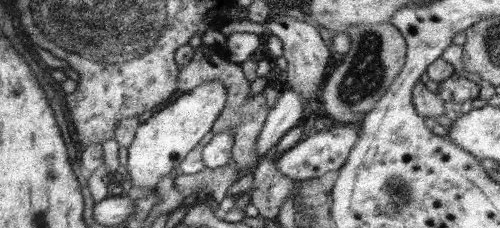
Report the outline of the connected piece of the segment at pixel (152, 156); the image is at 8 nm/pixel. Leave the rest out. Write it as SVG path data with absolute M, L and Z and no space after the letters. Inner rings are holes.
M209 81L187 91L174 103L163 108L141 123L135 138L128 147L128 175L136 188L155 188L160 177L168 176L172 169L184 161L184 157L198 145L198 141L210 133L214 122L225 108L226 88L221 81Z

